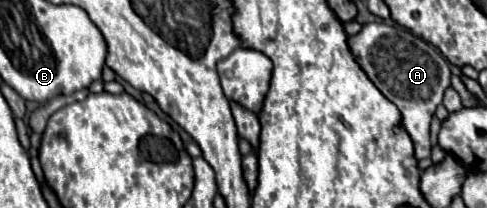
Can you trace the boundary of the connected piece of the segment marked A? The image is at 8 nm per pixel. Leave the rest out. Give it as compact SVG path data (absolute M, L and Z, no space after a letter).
M385 23L363 25L359 35L349 37L349 47L375 87L399 107L403 115L403 127L415 145L415 157L429 157L429 123L435 115L435 109L443 103L443 93L451 87L451 71L441 51L411 31Z

